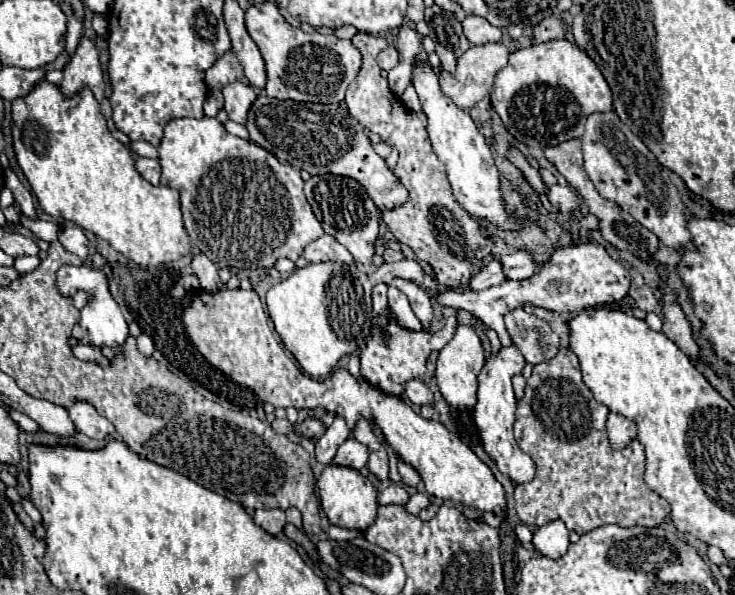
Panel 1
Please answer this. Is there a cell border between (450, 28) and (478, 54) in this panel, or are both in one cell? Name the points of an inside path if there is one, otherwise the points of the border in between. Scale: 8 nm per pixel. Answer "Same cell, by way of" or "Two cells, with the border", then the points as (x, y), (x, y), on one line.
Two cells, with the border (441, 68), (445, 69), (446, 71), (449, 71), (450, 73), (454, 73), (454, 71), (456, 70), (457, 60), (471, 47), (471, 45)

